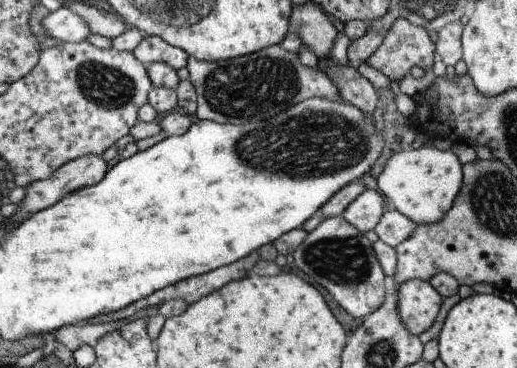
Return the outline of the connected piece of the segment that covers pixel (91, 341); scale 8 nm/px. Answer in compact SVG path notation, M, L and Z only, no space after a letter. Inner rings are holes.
M121 321L112 322L111 324L68 324L59 327L52 334L52 338L56 339L60 344L64 344L71 352L81 348L82 346L94 347L96 342L105 333L113 332L122 325Z

